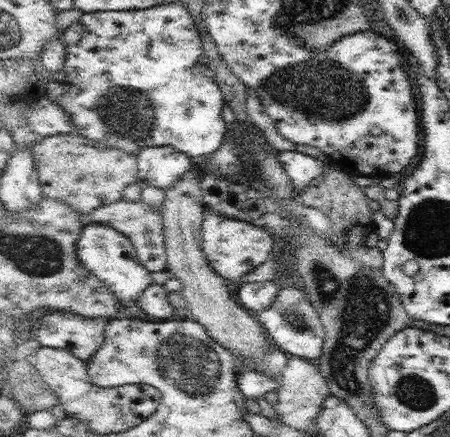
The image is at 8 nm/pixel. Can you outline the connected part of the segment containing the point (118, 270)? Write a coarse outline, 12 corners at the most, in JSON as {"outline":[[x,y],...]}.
{"outline":[[86,225],[81,261],[124,303],[122,317],[151,319],[140,297],[153,272],[128,234]]}

